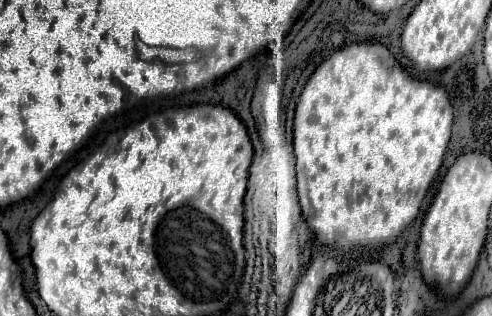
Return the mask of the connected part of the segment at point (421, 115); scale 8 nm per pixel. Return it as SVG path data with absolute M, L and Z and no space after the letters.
M352 44L346 48L340 48L332 52L308 78L298 104L296 104L296 116L294 116L294 152L296 152L296 178L298 178L298 196L302 214L316 234L316 238L330 246L372 246L376 244L376 238L386 236L386 232L402 232L420 212L420 202L426 196L426 190L430 182L436 178L438 168L442 164L442 158L446 154L446 146L450 140L450 128L452 128L452 106L448 102L446 90L442 86L414 80L410 74L406 74L400 64L394 60L394 56L388 52L382 44Z

